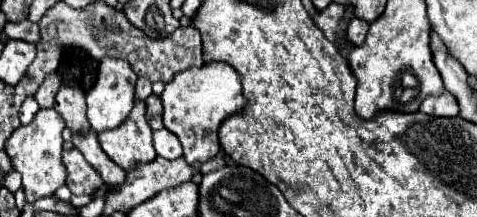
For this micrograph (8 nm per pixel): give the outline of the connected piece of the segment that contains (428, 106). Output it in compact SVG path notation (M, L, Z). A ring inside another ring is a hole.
M442 92L438 98L426 98L420 106L420 112L428 114L428 116L454 118L454 116L458 116L458 102L454 102L452 94Z

